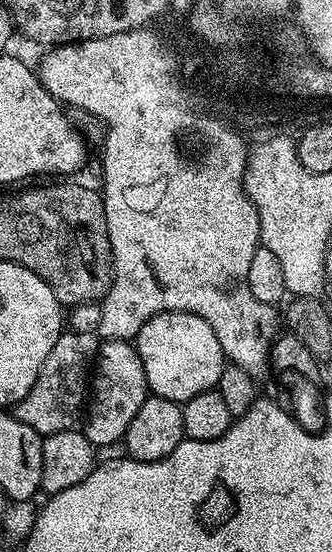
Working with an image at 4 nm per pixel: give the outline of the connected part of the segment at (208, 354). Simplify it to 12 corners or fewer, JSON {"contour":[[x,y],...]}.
{"contour":[[155,314],[133,339],[148,391],[185,403],[225,365],[196,314]]}

